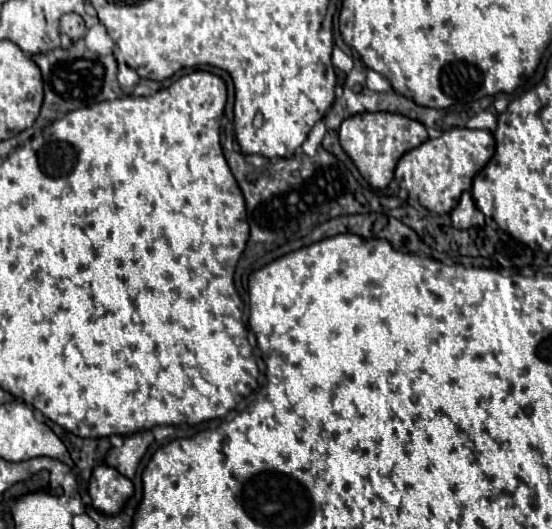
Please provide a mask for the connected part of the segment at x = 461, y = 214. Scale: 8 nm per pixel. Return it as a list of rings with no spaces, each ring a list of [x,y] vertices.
[[[466,193],[462,197],[460,207],[456,207],[456,211],[452,215],[454,215],[454,227],[456,229],[468,229],[468,227],[484,223],[480,211],[476,211],[476,207],[474,207],[474,201],[472,201],[470,193]]]

